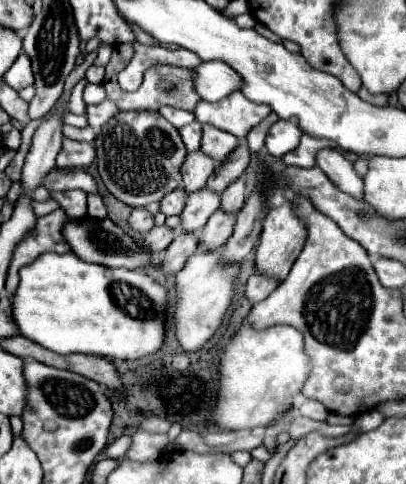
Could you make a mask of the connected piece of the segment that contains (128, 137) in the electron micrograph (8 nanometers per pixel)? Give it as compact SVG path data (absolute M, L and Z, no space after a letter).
M123 111L113 117L95 139L97 169L109 193L129 207L145 207L161 201L167 193L181 187L181 163L185 145L179 131L157 111Z

